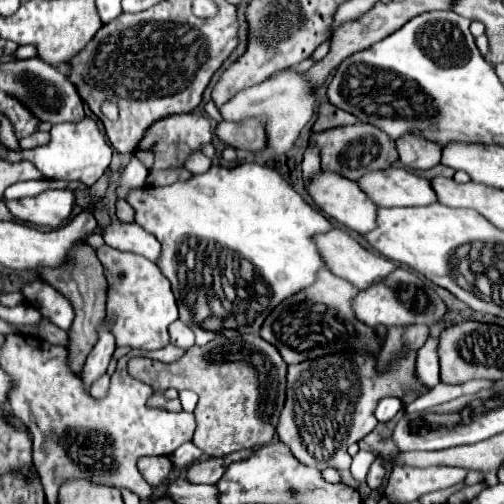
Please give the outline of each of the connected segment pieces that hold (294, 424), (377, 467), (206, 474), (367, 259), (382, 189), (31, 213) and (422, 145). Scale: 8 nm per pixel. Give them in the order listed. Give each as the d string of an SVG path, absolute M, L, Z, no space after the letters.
M413 352L391 364L385 374L375 372L375 358L371 354L335 354L289 366L287 400L277 426L279 440L289 444L293 456L305 466L321 472L325 468L349 468L351 456L347 448L363 440L377 426L377 418L373 416L377 402L385 396L401 398L405 386L417 386L413 368Z
M377 460L377 462L373 462L373 466L369 468L369 474L367 474L367 486L369 486L371 490L375 490L375 488L379 488L379 486L383 484L383 480L385 480L385 468L383 468L381 462Z
M241 450L241 452L233 452L229 456L209 458L209 460L203 460L199 464L193 464L187 472L189 482L193 482L193 484L217 484L217 480L221 480L221 476L229 468L229 464L247 460L253 454L255 454L255 450Z
M333 228L331 232L327 234L321 234L315 238L317 240L317 248L325 260L325 266L337 274L339 278L345 278L347 282L355 284L359 290L365 290L373 284L379 284L381 280L385 280L385 276L389 276L397 264L393 264L391 260L387 260L385 256L381 254L375 254L375 252L369 252L367 248L363 248L355 238L351 238L345 230L339 230L339 228Z
M405 168L367 172L359 180L359 186L373 198L375 204L385 208L427 206L437 202L431 182L407 172Z
M47 190L33 198L7 202L7 208L15 218L49 228L61 226L73 214L75 206L77 194L71 190Z
M401 136L397 140L397 152L399 160L415 170L429 170L441 160L441 146L421 136Z

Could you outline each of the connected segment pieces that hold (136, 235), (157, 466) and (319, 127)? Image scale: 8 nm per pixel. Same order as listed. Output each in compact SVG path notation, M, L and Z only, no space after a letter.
M115 222L111 224L105 234L103 234L107 246L121 250L121 252L133 252L139 256L145 256L151 262L157 262L161 256L161 244L159 240L145 232L139 224L125 224L125 222Z
M145 456L145 458L139 458L137 468L139 468L141 476L143 476L153 488L167 484L167 482L171 480L173 472L175 472L175 466L173 466L173 462L171 462L167 456L157 456L157 458Z
M325 102L325 104L319 106L319 116L317 116L317 122L313 126L313 132L323 132L323 130L329 130L329 128L339 128L339 126L351 126L351 124L357 124L357 122L359 120L353 114Z

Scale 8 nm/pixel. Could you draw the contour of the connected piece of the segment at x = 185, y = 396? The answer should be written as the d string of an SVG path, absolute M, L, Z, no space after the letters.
M183 390L183 392L179 392L179 400L181 400L185 412L193 412L195 404L197 404L197 394L189 392L189 390Z

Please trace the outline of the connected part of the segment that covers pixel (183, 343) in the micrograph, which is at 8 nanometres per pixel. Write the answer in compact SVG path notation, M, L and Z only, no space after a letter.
M175 320L171 326L169 326L169 338L171 338L171 344L173 346L179 346L179 348L191 348L193 346L193 332L181 322L181 320Z

